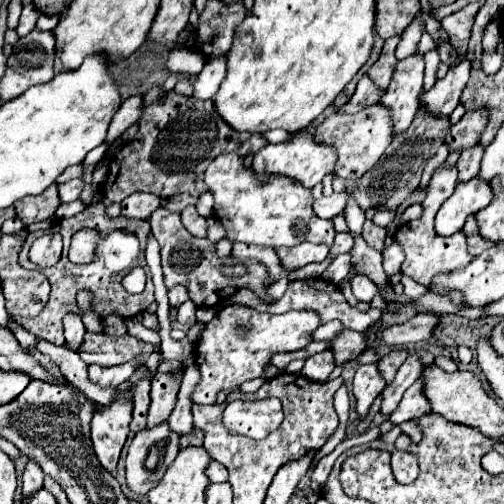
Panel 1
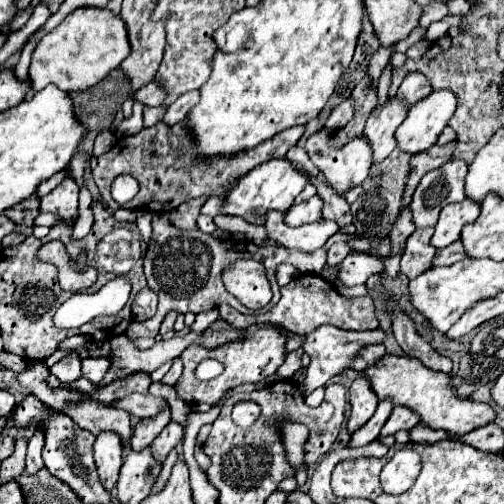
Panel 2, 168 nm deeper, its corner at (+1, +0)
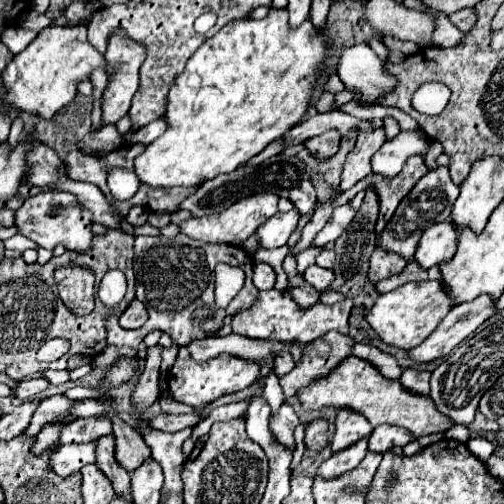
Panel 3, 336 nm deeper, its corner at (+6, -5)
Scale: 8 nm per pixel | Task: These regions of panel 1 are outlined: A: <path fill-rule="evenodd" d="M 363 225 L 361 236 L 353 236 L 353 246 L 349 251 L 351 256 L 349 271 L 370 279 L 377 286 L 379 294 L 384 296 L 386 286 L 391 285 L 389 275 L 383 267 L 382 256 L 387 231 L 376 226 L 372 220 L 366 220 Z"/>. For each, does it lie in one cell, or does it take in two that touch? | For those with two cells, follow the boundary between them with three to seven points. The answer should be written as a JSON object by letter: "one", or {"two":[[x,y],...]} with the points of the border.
{"A":{"two":[[361,235],[368,244],[381,253]]}}

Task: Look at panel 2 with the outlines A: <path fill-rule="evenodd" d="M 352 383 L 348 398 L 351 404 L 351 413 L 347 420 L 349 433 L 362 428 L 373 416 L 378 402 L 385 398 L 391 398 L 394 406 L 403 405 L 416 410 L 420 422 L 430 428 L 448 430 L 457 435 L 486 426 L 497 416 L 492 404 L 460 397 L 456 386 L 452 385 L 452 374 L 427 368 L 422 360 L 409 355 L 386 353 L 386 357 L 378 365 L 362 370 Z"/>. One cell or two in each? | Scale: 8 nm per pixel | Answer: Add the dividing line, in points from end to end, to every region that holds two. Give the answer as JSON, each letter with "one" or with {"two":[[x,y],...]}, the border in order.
{"A":{"two":[[361,371],[370,381],[370,386],[379,401]]}}

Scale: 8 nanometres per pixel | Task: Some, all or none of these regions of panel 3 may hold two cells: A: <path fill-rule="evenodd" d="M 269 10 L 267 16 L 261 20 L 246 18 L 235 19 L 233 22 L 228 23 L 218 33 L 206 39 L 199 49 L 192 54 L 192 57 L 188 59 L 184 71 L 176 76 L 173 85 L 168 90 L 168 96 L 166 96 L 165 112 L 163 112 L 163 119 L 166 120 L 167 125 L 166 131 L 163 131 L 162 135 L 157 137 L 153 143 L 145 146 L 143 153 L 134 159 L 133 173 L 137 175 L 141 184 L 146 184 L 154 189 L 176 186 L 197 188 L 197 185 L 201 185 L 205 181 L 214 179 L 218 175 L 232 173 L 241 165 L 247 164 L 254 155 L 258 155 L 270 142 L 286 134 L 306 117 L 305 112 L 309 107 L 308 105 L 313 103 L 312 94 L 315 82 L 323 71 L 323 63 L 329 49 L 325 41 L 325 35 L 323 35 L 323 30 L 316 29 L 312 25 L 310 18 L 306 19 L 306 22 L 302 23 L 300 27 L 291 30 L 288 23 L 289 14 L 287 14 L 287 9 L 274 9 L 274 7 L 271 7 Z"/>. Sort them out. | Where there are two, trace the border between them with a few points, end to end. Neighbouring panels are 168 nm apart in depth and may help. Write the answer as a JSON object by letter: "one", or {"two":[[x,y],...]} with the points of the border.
{"A":"one"}

